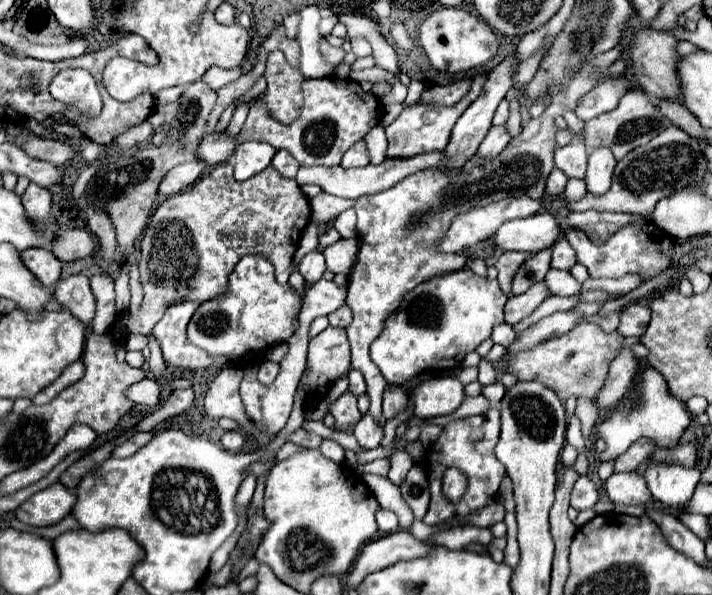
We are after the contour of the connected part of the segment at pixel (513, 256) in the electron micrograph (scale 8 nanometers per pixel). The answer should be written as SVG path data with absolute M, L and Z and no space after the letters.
M503 252L497 262L495 262L495 268L499 270L499 284L501 284L501 290L505 294L511 294L511 282L513 282L513 276L517 274L517 270L521 268L521 264L525 264L529 258L533 258L535 254L533 252Z

